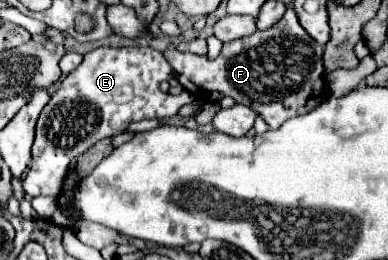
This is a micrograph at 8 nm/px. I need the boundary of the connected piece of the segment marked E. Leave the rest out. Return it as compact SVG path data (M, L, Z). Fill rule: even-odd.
M99 47L85 53L83 63L63 79L61 87L39 115L31 151L31 167L23 179L23 191L31 197L55 197L59 195L69 163L97 141L123 133L133 121L177 115L183 105L193 101L193 95L181 93L173 97L161 93L159 83L171 77L171 65L161 51L151 47Z

